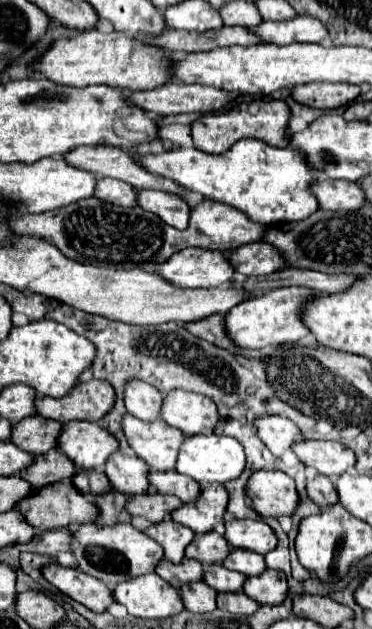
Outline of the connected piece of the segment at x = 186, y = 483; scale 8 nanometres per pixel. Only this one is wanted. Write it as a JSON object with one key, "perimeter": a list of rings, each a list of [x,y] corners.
{"perimeter":[[[172,471],[172,473],[150,473],[150,481],[152,481],[152,489],[156,493],[176,495],[184,503],[192,503],[200,495],[200,485],[196,481],[192,481],[190,477],[184,477],[176,471]]]}

